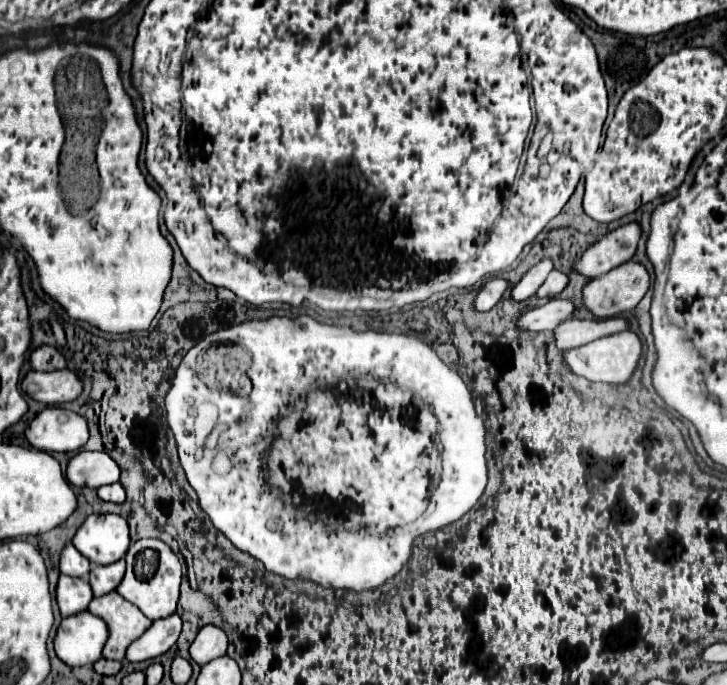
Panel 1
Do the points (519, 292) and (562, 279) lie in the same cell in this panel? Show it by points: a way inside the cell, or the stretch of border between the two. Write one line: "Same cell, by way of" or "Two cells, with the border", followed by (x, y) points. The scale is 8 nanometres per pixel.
Two cells, with the border (535, 298), (538, 288), (546, 281), (548, 274), (554, 269)

